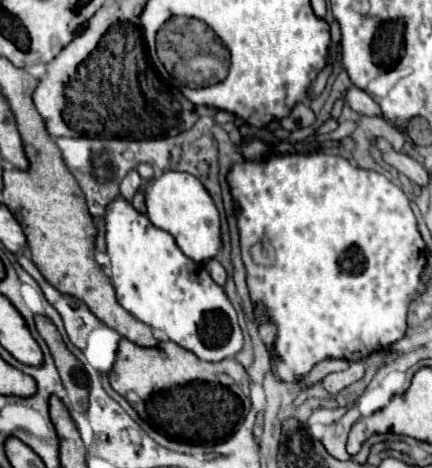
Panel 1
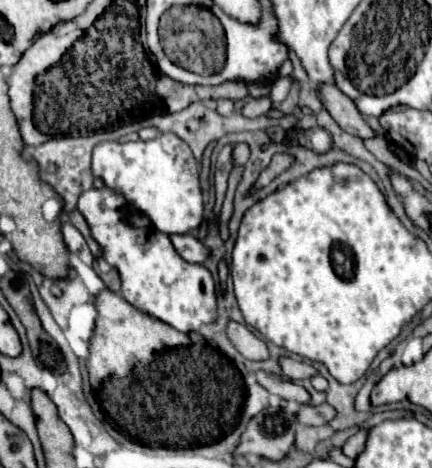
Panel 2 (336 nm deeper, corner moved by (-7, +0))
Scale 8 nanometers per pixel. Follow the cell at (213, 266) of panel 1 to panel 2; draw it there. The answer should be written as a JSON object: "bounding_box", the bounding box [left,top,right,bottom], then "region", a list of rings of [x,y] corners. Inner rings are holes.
{"bounding_box":[170,234,210,264],"region":[[[174,234],[170,236],[176,252],[186,260],[194,264],[204,264],[206,258],[210,256],[210,248],[206,248],[198,238],[192,234]]]}

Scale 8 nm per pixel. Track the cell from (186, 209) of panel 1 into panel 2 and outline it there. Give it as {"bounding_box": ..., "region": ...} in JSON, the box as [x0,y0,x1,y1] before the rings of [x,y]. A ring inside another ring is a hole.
{"bounding_box":[92,134,204,234],"region":[[[160,134],[148,142],[102,142],[94,148],[92,154],[92,174],[102,178],[104,184],[116,192],[122,192],[124,198],[140,212],[144,212],[152,224],[164,234],[188,234],[202,224],[204,200],[200,190],[198,164],[192,156],[192,150],[176,134]]]}

